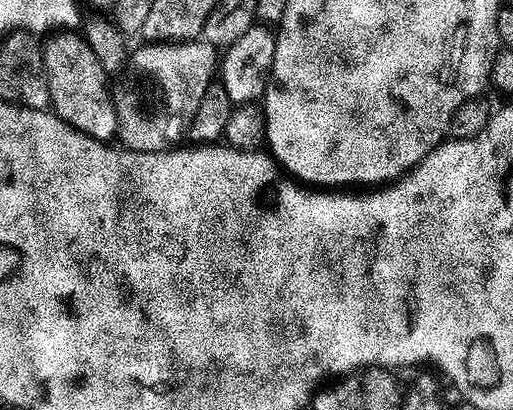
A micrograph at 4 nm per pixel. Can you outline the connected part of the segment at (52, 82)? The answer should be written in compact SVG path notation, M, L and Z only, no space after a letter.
M55 35L48 38L48 43L44 42L42 44L43 49L43 68L47 71L47 84L49 85L49 97L51 102L49 104L50 110L54 111L59 118L64 119L70 127L76 127L81 133L85 133L93 139L100 139L102 141L111 141L116 138L119 134L119 122L117 121L117 113L115 112L115 99L113 98L113 91L111 95L111 87L107 82L109 82L108 73L102 68L101 61L98 59L97 55L92 51L91 47L82 39L75 38L75 35Z

